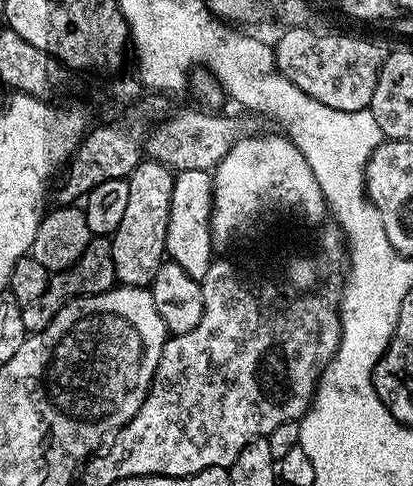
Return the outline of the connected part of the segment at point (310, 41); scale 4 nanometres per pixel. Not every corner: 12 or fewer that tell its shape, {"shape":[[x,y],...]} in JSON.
{"shape":[[293,26],[276,66],[329,108],[371,107],[385,47]]}

